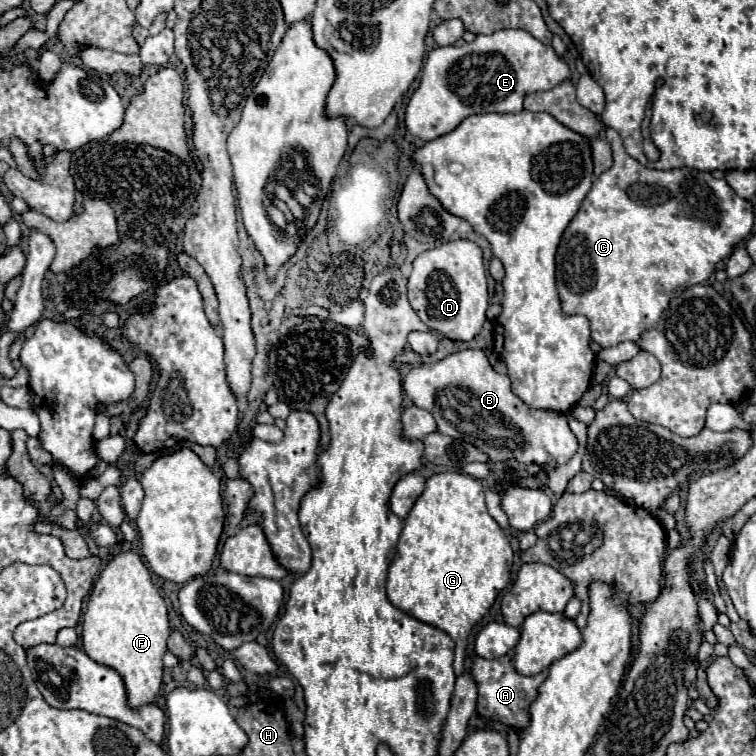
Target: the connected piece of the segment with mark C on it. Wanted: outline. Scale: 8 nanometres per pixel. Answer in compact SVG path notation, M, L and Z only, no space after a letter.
M606 129L606 141L612 145L614 165L608 171L604 171L600 177L596 177L596 181L592 183L592 189L588 191L588 195L582 201L580 211L576 213L576 217L570 221L570 225L566 227L566 231L562 235L562 241L560 241L562 249L558 245L558 253L556 253L556 283L558 283L560 301L562 301L562 311L566 315L584 315L592 325L592 339L600 347L614 347L622 341L638 341L644 331L650 331L656 327L662 311L668 307L668 303L674 299L676 293L682 293L692 285L704 283L714 273L716 263L720 263L724 257L730 257L730 251L752 233L754 211L752 211L750 201L744 201L742 197L738 197L724 179L714 179L712 173L708 173L708 171L698 171L698 169L690 169L690 167L668 169L668 171L648 169L648 167L642 167L634 157L630 157L624 151L622 139L614 129Z

